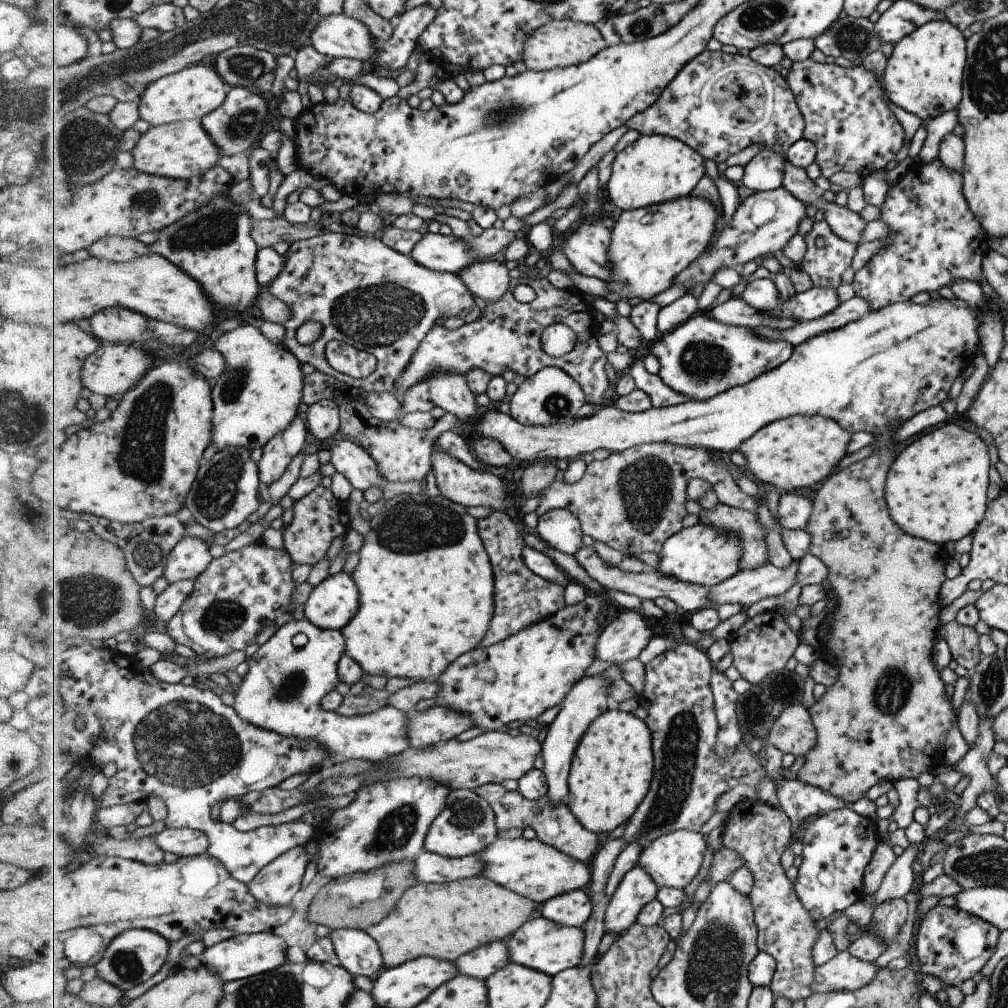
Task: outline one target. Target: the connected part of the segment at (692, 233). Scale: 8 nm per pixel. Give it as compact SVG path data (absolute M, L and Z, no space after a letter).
M690 196L677 198L638 210L621 211L620 217L610 223L611 278L607 282L612 299L631 298L632 301L651 301L660 292L671 288L679 274L687 270L708 250L721 211L713 202Z

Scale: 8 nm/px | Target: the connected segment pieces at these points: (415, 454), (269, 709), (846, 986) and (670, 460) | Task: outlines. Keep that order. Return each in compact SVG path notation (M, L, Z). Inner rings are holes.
M315 370L306 376L306 386L303 390L303 401L310 407L323 399L334 400L340 408L342 418L342 433L349 436L353 442L361 445L377 463L379 474L389 482L425 481L427 474L433 468L434 444L445 431L451 430L457 424L457 418L445 412L437 419L431 430L417 430L403 426L400 420L387 422L371 414L364 397L367 392L360 388L350 387L347 383Z
M309 619L289 620L248 658L250 670L235 692L234 710L240 718L263 730L287 738L315 740L331 756L330 764L349 759L379 763L412 748L407 738L407 712L393 705L371 714L347 716L327 710L323 700L340 683L339 661L346 653L346 638L339 630L322 629ZM305 634L307 643L295 646L293 638Z
M837 951L825 964L817 964L811 990L815 993L829 993L863 989L867 982L874 981L877 970L879 968L872 962L858 960L847 951Z
M649 443L629 450L611 453L606 459L588 464L579 481L569 484L554 481L539 497L536 514L540 517L551 510L570 510L581 521L584 534L599 540L623 556L663 550L663 544L683 530L687 516L687 490L690 480L705 479L713 485L721 503L756 514L763 501L749 496L731 478L726 458L715 458L704 448L675 443Z

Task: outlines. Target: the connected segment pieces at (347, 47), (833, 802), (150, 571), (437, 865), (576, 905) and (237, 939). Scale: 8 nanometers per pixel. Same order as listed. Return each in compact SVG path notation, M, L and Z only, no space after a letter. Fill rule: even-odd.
M343 12L338 14L331 14L331 16L320 16L319 25L315 28L315 33L312 38L312 46L323 55L327 55L329 58L345 58L345 59L357 59L361 61L371 60L375 58L375 54L378 54L378 48L375 48L373 44L373 38L371 38L370 28L358 19L350 18Z
M796 777L774 784L774 794L779 807L791 820L793 834L805 819L825 810L844 808L843 801L839 798L829 796L815 786L803 784Z
M88 514L81 515L81 517L88 520L91 528L95 528L95 532L99 530L99 536L102 539L110 541L125 552L128 568L141 587L151 587L159 578L163 577L169 554L185 537L185 526L179 522L179 518L175 514L167 514L161 518L157 518L157 516L147 518L147 521L139 522L138 525L120 524Z
M425 850L415 860L415 878L423 884L444 884L477 877L483 874L483 870L483 862L479 862L475 855L450 858Z
M587 889L567 892L545 902L538 914L559 925L582 927L591 918L593 904L590 896Z
M275 932L243 933L206 948L199 958L211 972L215 972L223 982L229 983L279 969L279 966L288 962L288 948L286 939Z

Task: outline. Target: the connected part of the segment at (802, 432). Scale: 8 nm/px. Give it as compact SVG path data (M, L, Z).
M796 415L764 426L739 446L739 452L747 458L746 470L755 478L779 488L781 493L793 493L799 488L813 488L817 482L821 484L845 456L849 438L851 433L833 419Z

